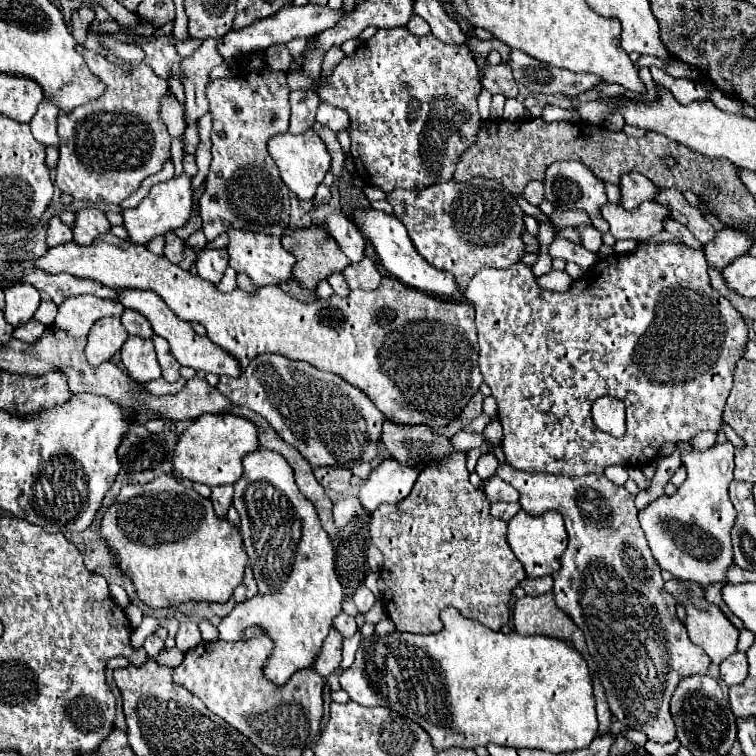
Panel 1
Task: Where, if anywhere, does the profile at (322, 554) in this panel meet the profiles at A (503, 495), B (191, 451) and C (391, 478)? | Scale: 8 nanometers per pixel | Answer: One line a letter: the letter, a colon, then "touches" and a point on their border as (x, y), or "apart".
A: apart
B: touches (242, 461)
C: apart

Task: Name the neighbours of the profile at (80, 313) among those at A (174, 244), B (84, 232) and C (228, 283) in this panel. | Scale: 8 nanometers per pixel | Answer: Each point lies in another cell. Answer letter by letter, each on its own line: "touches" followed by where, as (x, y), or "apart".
A: apart
B: apart
C: apart

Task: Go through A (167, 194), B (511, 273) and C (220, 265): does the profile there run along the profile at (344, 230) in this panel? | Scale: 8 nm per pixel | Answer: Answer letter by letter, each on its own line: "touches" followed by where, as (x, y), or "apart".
A: apart
B: apart
C: apart

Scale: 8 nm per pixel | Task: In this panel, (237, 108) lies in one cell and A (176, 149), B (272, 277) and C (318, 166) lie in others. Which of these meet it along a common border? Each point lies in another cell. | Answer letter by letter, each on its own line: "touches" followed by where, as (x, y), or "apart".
A: apart
B: touches (252, 231)
C: touches (275, 161)

